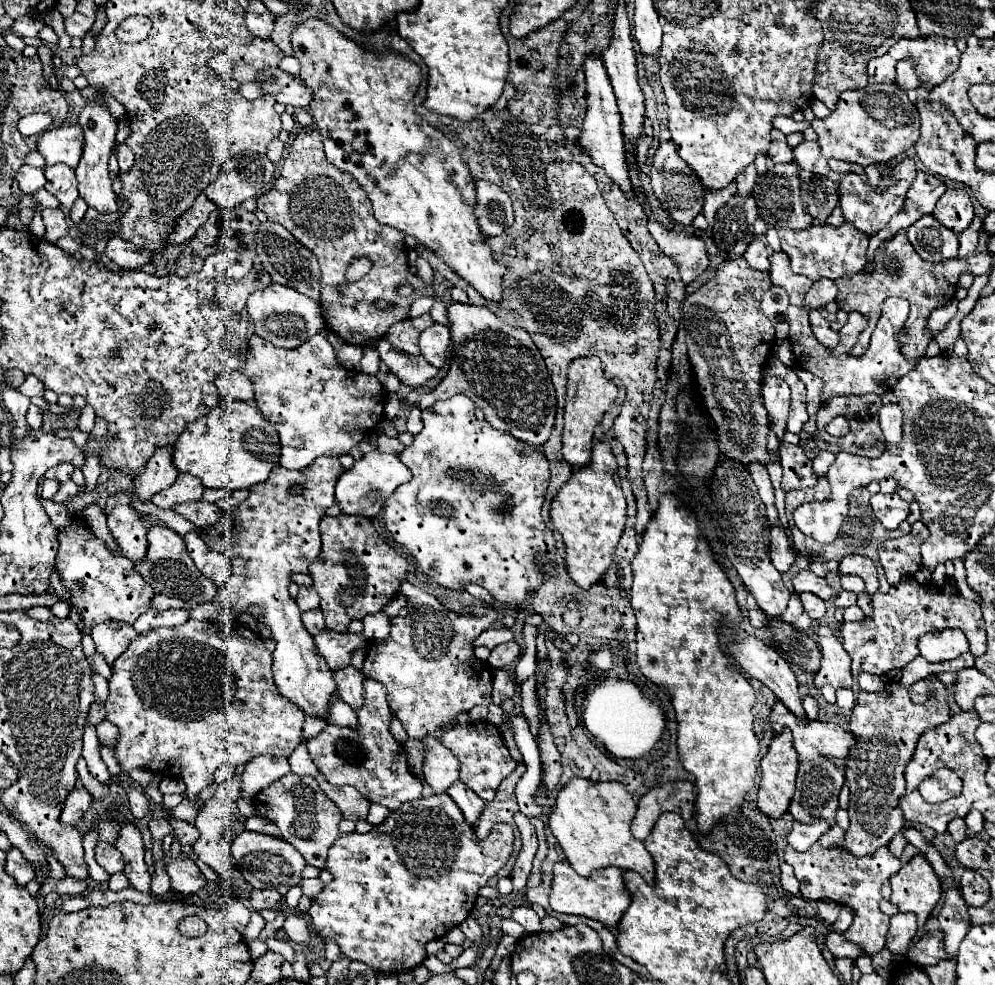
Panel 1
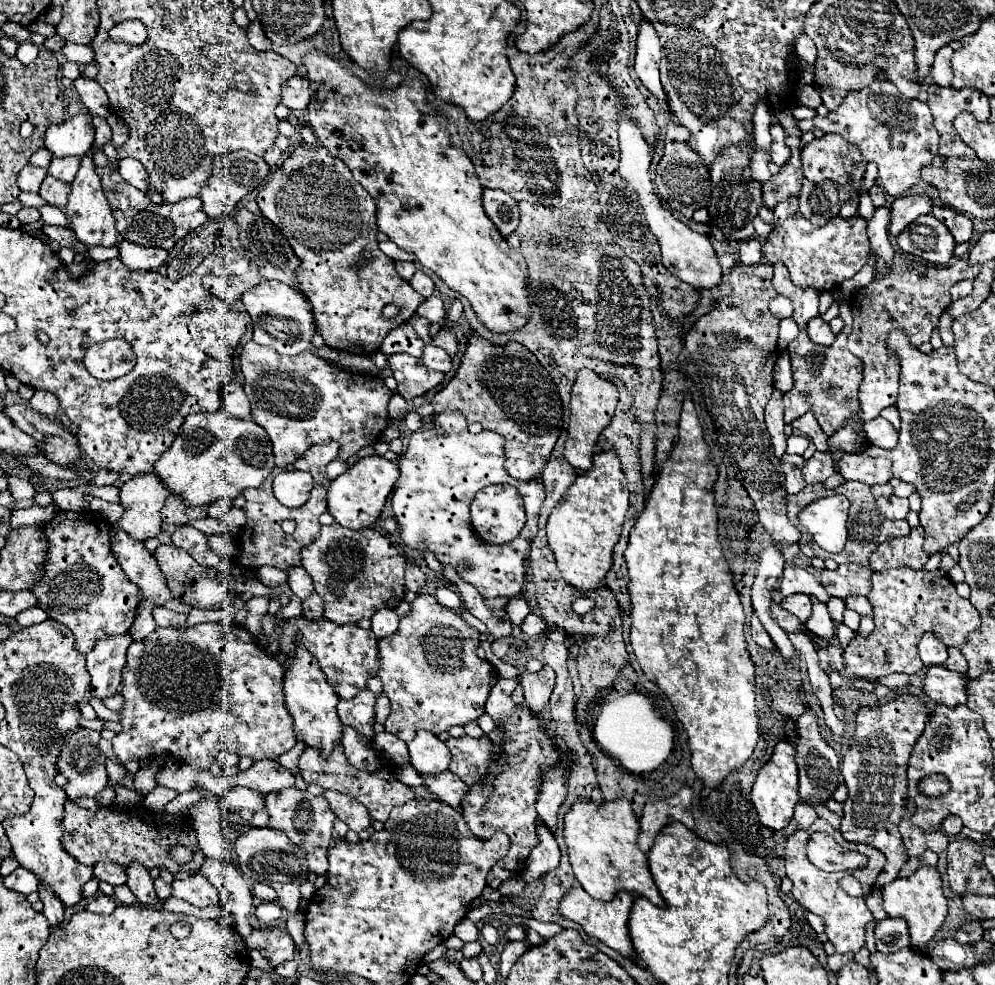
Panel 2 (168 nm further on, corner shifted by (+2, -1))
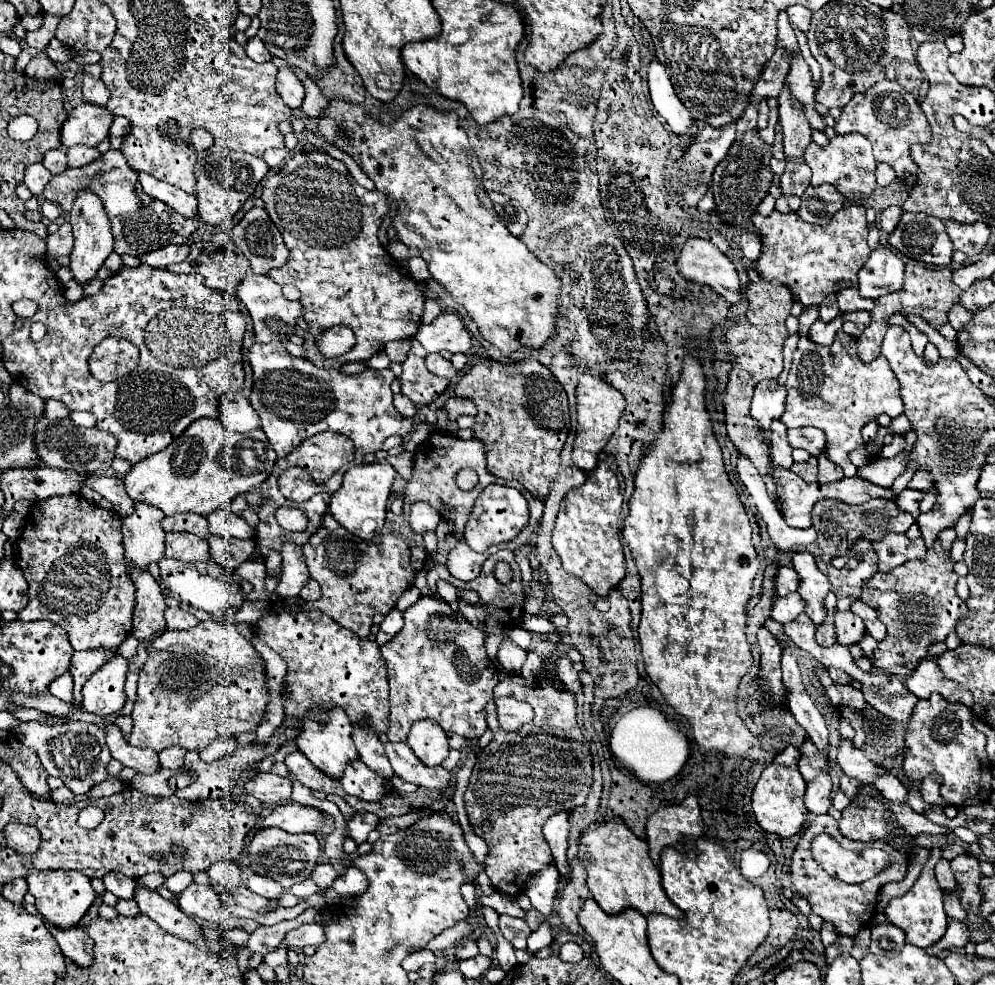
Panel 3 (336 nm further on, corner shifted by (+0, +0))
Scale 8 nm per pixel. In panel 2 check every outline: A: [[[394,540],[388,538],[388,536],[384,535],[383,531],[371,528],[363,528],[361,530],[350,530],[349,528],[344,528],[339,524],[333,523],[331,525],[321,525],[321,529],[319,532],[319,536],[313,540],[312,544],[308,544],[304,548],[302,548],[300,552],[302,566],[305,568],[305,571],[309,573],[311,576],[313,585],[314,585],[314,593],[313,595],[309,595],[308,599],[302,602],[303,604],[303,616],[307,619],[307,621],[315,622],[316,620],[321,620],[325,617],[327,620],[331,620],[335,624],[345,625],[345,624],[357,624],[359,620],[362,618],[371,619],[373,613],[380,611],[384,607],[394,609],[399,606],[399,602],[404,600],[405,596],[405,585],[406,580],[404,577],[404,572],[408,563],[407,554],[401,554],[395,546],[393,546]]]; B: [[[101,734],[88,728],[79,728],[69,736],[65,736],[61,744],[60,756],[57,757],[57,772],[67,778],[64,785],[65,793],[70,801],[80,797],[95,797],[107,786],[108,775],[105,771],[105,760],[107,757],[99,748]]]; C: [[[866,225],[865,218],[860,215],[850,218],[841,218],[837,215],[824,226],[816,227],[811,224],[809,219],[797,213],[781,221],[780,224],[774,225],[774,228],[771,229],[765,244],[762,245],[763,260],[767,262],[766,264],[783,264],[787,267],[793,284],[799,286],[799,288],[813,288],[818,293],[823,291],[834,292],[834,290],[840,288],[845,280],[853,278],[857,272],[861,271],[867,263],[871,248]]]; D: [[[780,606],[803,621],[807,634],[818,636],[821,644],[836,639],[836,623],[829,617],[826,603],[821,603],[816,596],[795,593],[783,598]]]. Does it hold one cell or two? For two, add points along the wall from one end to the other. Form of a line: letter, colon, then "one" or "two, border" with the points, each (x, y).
A: two, border (314, 593), (321, 597), (324, 616)
B: one
C: one
D: two, border (810, 595), (811, 610), (804, 623)

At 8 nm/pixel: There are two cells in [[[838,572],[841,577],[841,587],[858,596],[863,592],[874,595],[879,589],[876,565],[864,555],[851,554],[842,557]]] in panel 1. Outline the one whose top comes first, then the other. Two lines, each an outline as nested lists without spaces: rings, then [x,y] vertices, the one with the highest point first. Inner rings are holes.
[[[851,554],[842,557],[842,561],[839,562],[838,572],[840,574],[858,575],[860,579],[863,579],[866,593],[869,593],[869,595],[874,595],[879,589],[880,584],[877,579],[876,565],[864,555]]]
[[[840,574],[841,587],[844,590],[856,593],[858,596],[866,592],[865,583],[858,575],[853,574]]]

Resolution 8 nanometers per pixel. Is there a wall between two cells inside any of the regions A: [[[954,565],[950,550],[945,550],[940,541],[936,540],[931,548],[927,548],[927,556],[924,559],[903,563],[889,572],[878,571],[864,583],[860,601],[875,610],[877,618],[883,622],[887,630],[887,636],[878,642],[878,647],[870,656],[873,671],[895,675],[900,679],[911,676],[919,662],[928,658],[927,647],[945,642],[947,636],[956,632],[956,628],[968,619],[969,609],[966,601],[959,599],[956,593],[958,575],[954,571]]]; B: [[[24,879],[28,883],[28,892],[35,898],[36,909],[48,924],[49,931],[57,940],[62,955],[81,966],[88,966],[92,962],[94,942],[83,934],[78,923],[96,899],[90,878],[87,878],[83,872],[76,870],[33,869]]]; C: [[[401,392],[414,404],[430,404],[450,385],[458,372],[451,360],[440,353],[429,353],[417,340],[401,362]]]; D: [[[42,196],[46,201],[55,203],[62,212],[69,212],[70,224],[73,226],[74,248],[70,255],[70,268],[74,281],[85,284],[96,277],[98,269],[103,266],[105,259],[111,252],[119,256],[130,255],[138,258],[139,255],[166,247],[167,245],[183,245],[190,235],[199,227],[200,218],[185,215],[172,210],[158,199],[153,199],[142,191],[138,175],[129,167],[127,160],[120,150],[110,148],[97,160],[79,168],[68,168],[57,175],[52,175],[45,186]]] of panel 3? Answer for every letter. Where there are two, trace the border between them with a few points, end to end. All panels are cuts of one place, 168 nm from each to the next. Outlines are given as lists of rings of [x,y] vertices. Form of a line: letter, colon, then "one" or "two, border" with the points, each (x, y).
A: one
B: two, border (48, 924), (63, 927), (77, 926)
C: two, border (427, 354), (424, 357), (424, 364), (437, 376), (446, 377), (449, 380)
D: two, border (69, 212), (75, 195), (83, 187), (92, 190), (102, 203), (110, 222), (114, 251)

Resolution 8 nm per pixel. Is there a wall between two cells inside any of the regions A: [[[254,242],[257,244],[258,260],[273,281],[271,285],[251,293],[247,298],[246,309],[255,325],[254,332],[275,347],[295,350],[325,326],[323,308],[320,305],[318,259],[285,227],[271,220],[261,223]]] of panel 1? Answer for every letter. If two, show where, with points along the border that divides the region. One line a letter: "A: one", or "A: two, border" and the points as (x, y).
A: two, border (273, 283), (286, 284), (298, 292), (319, 301)

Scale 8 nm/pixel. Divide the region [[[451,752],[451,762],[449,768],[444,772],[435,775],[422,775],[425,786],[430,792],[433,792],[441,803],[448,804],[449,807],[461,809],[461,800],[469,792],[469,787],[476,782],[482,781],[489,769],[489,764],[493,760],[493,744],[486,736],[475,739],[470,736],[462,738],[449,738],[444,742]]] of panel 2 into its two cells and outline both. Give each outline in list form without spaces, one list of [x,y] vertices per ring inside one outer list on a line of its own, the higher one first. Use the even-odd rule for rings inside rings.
[[[470,736],[449,738],[444,742],[451,752],[449,770],[459,776],[467,786],[482,781],[493,760],[493,744],[486,736],[475,739]]]
[[[449,769],[435,775],[422,775],[425,786],[441,803],[461,809],[461,800],[469,792],[469,786]]]

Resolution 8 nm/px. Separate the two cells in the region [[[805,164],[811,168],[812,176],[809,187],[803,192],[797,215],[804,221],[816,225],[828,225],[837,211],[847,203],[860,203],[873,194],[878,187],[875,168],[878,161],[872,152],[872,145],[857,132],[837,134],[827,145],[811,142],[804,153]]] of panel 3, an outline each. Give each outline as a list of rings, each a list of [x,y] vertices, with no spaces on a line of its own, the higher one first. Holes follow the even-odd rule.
[[[857,132],[837,134],[827,145],[822,147],[811,142],[805,150],[803,161],[812,171],[810,185],[818,187],[828,183],[835,186],[849,203],[860,203],[864,198],[872,195],[878,187],[875,178],[875,168],[878,161],[872,152],[872,145],[866,137]]]
[[[828,183],[818,187],[809,185],[801,196],[799,210],[796,213],[808,223],[824,226],[828,225],[833,215],[847,203],[846,198],[835,186]]]

